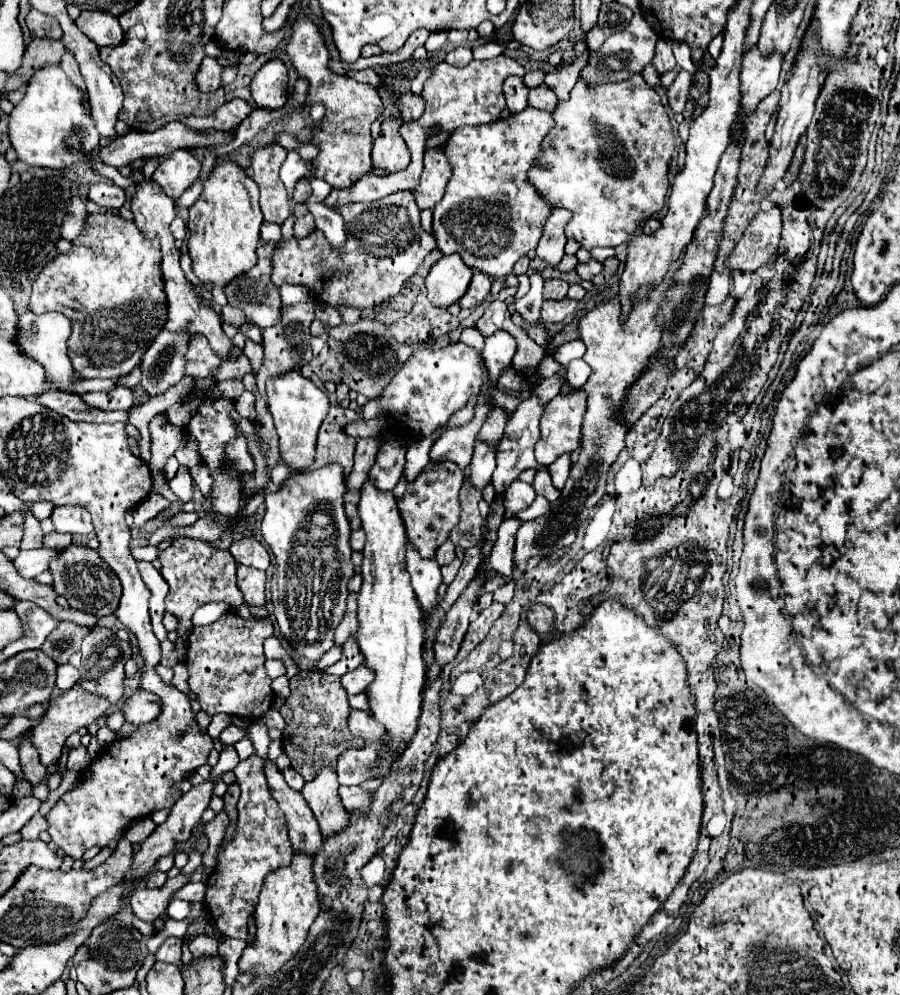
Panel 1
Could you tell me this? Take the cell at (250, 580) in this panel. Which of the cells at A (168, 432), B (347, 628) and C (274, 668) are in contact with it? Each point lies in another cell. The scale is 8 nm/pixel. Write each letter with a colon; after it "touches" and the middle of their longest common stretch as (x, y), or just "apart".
A: apart
B: apart
C: apart

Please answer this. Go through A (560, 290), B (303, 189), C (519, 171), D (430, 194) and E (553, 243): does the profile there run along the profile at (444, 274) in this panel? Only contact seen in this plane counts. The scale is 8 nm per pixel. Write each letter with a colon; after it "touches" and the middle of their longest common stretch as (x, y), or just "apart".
A: apart
B: apart
C: touches (461, 259)
D: apart
E: apart

